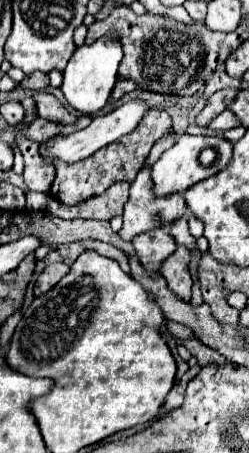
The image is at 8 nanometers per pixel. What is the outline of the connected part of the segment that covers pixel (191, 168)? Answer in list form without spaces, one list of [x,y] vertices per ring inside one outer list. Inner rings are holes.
[[[181,136],[179,142],[165,150],[161,154],[161,158],[153,164],[151,168],[151,180],[153,180],[153,194],[155,196],[169,196],[173,192],[185,192],[187,188],[195,186],[199,180],[205,180],[213,174],[217,174],[221,168],[227,166],[227,162],[231,160],[231,152],[233,152],[233,144],[227,142],[225,138],[215,138],[215,136]],[[205,148],[213,148],[215,150],[215,160],[211,166],[201,166],[199,164],[199,152]]]

